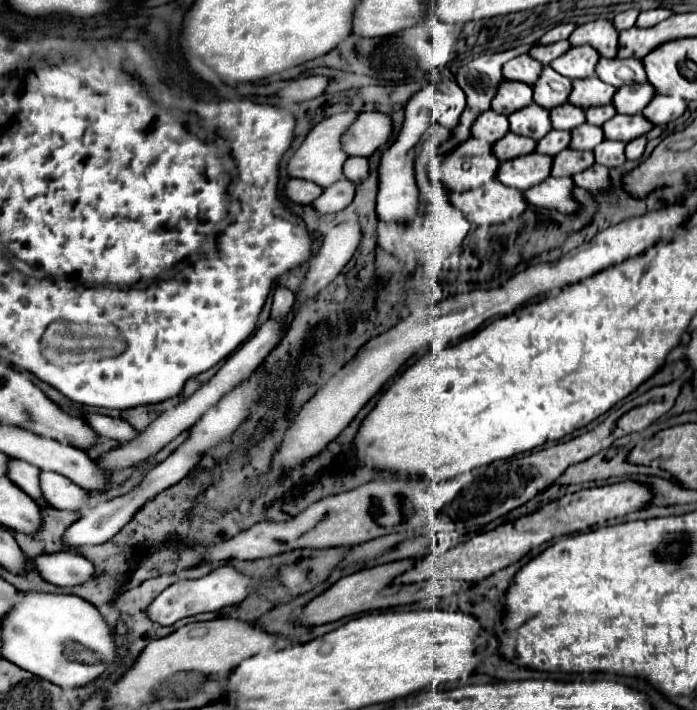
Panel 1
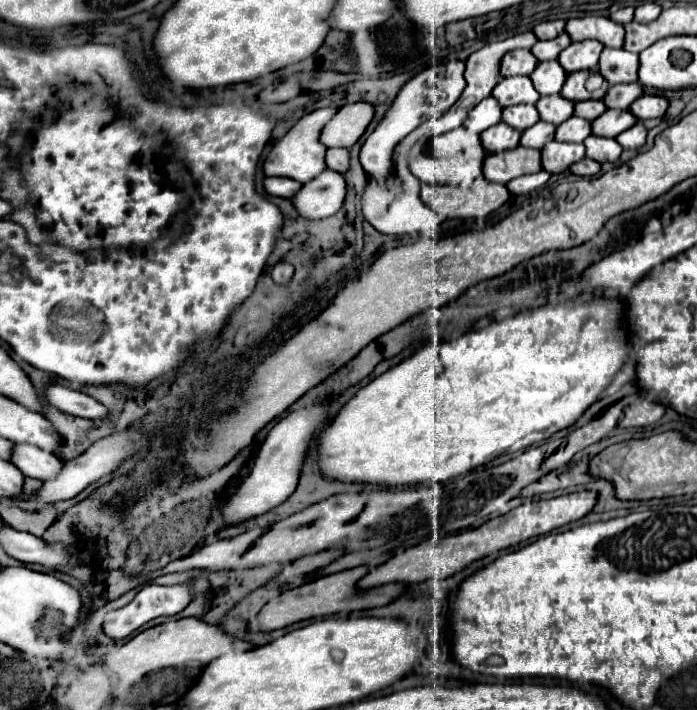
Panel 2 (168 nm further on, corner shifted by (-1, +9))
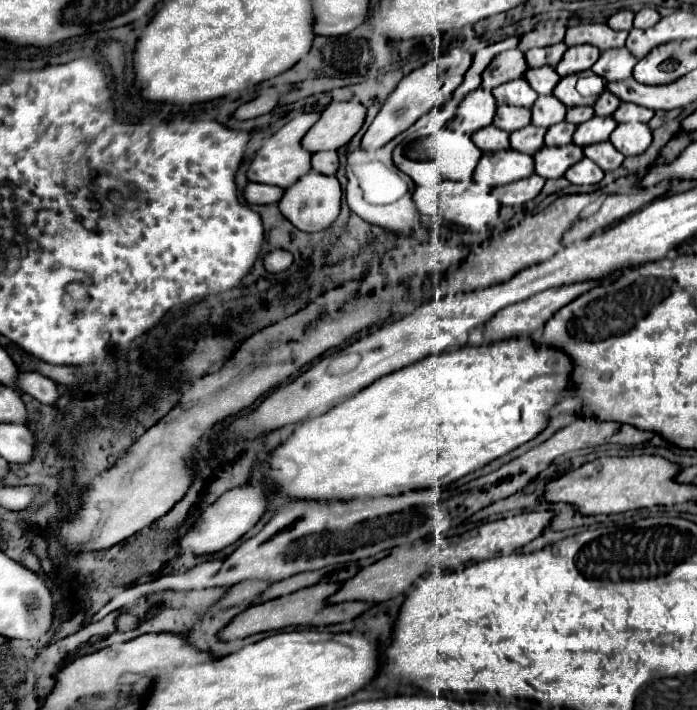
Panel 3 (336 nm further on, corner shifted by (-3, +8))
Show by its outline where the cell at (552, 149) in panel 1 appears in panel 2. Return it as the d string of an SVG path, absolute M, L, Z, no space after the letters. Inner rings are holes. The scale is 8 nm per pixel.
M538 121L538 123L532 125L530 129L522 131L522 135L520 135L520 145L532 147L532 149L542 149L548 141L554 139L554 133L556 133L556 125L546 123L546 121Z

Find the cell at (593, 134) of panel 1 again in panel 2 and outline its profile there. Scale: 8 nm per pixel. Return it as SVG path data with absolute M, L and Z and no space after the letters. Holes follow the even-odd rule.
M570 117L568 121L560 123L556 127L556 141L572 141L572 143L582 143L590 135L590 121L580 119L580 117Z

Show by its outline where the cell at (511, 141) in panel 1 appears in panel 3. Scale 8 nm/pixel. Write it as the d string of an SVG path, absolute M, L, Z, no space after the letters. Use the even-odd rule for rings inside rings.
M486 126L482 130L478 130L472 136L474 144L482 150L482 152L492 152L492 150L504 150L510 148L510 134L506 134L504 130L496 128L496 126Z

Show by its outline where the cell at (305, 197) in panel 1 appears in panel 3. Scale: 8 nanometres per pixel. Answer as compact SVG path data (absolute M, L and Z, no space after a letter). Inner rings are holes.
M248 184L244 188L244 198L248 204L274 204L282 198L284 190L270 184Z

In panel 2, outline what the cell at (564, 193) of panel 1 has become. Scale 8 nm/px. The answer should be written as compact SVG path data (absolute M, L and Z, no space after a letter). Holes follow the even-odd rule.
M538 171L538 173L532 173L532 175L522 175L522 177L516 177L514 181L506 183L508 191L512 195L526 195L538 187L542 187L546 181L550 179L550 173L546 171Z

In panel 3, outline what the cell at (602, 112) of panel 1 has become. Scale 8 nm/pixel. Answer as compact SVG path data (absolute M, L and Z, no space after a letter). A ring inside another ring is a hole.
M574 106L574 108L568 108L568 114L566 114L566 122L572 122L572 124L582 124L586 120L590 120L594 116L594 108L592 106Z

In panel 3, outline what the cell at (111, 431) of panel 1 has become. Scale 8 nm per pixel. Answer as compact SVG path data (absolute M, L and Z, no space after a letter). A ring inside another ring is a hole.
M20 372L20 392L34 396L42 404L56 404L60 398L60 390L56 382L38 374L38 372Z

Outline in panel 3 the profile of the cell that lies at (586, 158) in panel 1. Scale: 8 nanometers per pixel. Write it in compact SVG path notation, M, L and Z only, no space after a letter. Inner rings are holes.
M574 144L566 146L544 146L534 154L534 170L542 174L542 178L560 178L564 172L584 158L582 148Z

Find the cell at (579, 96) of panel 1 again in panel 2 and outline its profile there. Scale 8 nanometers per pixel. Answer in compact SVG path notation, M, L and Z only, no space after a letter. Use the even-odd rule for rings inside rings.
M576 71L576 73L570 73L564 81L564 87L562 87L562 95L570 101L586 101L586 99L602 99L606 89L608 89L608 83L604 83L602 89L598 91L586 91L584 89L584 79L588 77L590 71Z

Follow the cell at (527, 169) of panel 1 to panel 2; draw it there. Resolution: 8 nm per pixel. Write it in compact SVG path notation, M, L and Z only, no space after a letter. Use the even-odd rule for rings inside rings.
M516 147L506 149L504 153L488 153L484 159L484 177L496 183L508 183L520 175L538 173L540 165L540 151L530 147Z

